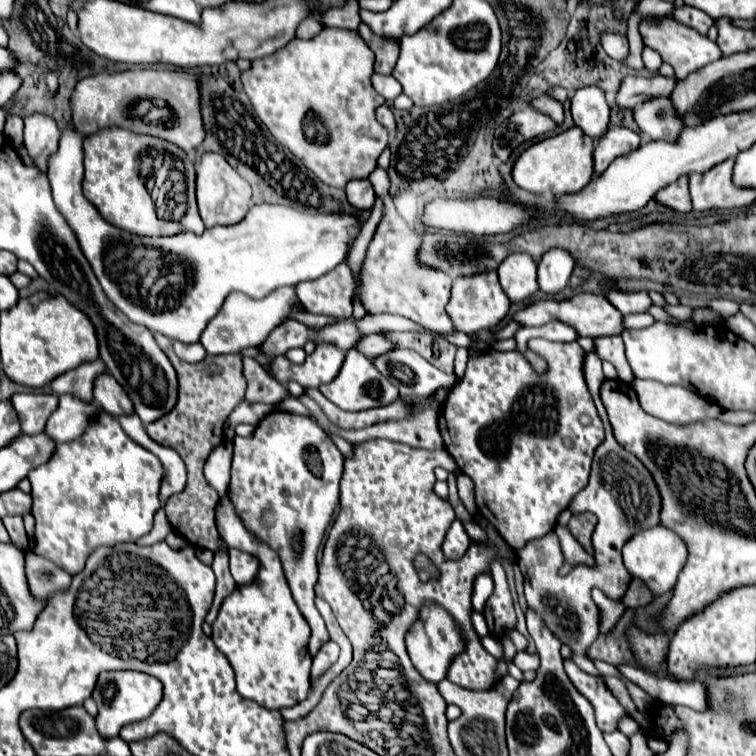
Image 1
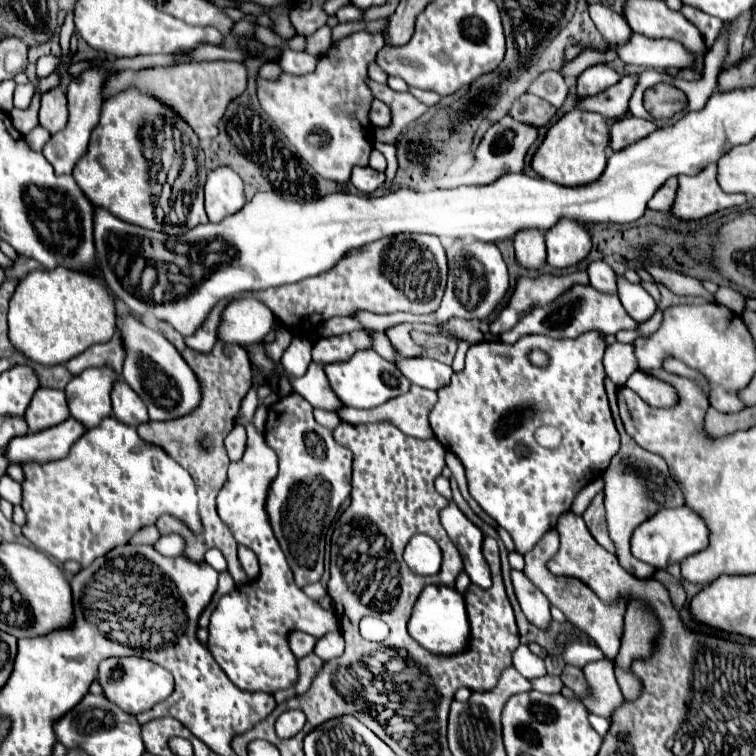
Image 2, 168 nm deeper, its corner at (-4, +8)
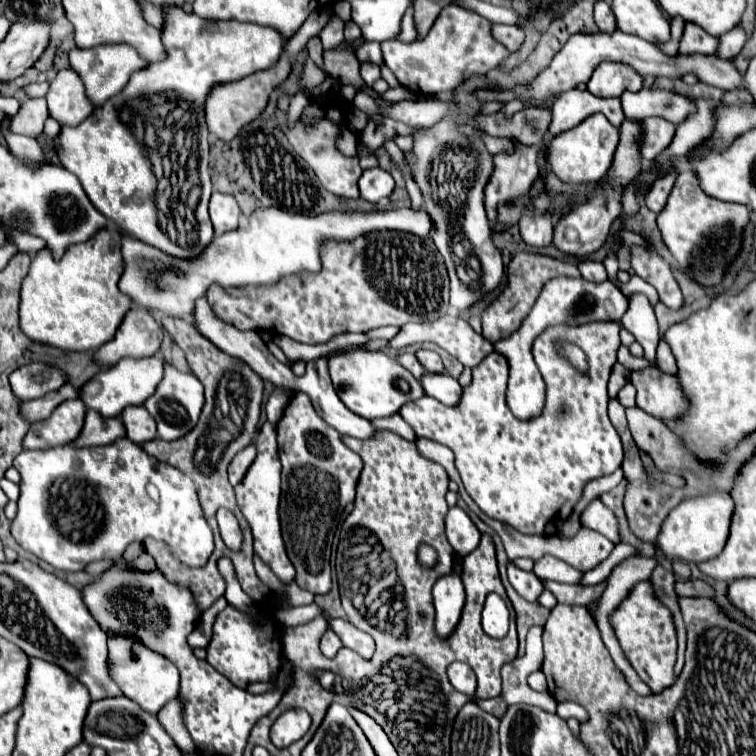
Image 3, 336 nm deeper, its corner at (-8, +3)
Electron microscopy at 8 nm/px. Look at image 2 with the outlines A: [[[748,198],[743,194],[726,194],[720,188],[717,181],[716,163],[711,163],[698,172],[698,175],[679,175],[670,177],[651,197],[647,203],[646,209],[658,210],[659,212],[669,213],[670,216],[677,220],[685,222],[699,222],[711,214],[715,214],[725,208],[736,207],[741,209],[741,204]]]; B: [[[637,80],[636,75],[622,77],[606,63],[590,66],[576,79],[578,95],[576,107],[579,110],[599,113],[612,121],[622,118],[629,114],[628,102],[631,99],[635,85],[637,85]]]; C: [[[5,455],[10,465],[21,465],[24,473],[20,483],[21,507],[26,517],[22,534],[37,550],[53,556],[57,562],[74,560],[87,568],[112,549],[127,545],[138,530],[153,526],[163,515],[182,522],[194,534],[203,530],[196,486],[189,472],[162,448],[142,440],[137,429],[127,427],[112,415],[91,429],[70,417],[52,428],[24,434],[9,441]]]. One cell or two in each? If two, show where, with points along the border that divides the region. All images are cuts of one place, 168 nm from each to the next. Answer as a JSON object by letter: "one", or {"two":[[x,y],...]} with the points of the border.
{"A":{"two":[[678,177],[673,203],[668,212]]},"B":{"two":[[622,77],[612,85],[603,88],[597,94],[578,97]]},"C":{"two":[[88,429],[63,457],[41,463],[26,462],[21,465]]}}

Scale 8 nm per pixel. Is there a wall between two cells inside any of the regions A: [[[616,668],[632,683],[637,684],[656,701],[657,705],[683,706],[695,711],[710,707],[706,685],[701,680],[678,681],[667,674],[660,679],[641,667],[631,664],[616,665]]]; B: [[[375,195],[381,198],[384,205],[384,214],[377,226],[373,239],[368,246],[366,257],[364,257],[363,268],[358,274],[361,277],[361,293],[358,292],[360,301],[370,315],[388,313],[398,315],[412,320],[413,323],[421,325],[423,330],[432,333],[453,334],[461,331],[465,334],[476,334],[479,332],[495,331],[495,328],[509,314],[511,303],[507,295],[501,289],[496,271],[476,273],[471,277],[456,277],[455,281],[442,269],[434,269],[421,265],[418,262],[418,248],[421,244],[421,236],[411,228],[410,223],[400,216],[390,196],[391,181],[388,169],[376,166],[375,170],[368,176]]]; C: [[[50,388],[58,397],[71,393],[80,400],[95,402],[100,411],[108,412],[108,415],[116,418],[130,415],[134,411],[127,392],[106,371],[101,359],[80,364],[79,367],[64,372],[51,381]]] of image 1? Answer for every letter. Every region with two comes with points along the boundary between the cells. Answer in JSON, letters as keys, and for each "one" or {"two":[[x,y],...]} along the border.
{"A":"one","B":{"two":[[452,281],[445,311],[456,330]]},"C":{"two":[[105,371],[101,371],[93,379],[92,398],[94,401]]}}

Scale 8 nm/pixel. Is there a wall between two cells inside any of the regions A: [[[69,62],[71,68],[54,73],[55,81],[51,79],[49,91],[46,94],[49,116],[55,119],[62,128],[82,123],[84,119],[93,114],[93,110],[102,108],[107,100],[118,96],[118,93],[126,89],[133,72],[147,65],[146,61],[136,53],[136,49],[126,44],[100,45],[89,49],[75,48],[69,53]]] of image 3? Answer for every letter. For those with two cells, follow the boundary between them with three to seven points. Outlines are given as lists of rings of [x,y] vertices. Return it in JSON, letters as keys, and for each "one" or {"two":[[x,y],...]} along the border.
{"A":{"two":[[71,68],[78,74],[86,99],[94,109]]}}

